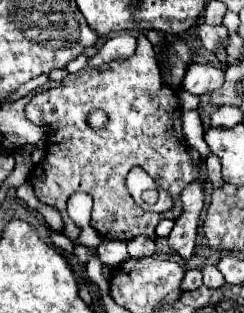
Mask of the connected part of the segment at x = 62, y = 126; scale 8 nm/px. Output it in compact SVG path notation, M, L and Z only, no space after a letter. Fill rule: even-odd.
M140 33L138 37L138 49L130 59L124 61L112 61L110 65L104 67L104 71L90 71L88 75L82 73L78 75L74 81L70 83L60 83L56 87L50 87L38 95L32 97L32 101L26 105L26 119L44 127L48 133L46 139L46 157L44 161L36 163L28 175L28 181L36 193L36 197L46 203L56 207L62 213L64 219L64 235L70 241L76 241L76 237L80 235L80 227L68 217L66 213L66 201L72 193L76 191L84 191L88 195L92 195L94 199L94 209L92 209L92 219L90 225L102 233L104 239L118 239L118 241L128 241L134 239L138 235L150 237L154 239L156 233L156 225L160 219L178 219L182 215L182 201L180 201L180 193L186 185L200 181L206 183L208 175L206 175L206 165L200 161L200 165L192 163L194 159L188 153L188 147L184 143L184 133L182 133L182 107L178 107L178 95L172 87L162 83L160 77L160 67L158 67L158 59L154 53L152 43ZM90 111L104 111L108 117L108 123L102 129L92 129L86 123L86 117ZM132 167L142 167L162 189L170 191L172 199L174 199L174 209L166 211L166 213L150 213L144 211L142 207L138 207L132 199L132 195L126 189L126 175L130 173Z

